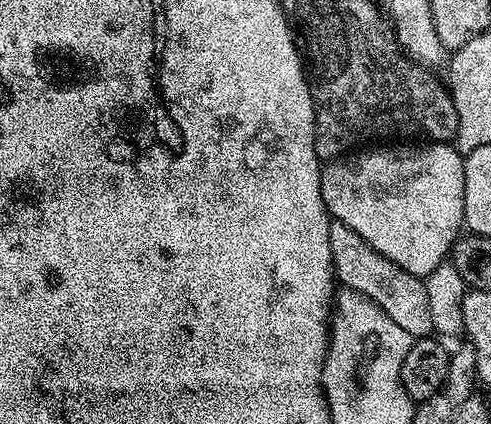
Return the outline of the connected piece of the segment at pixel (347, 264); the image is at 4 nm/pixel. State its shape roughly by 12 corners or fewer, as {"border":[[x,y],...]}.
{"border":[[333,220],[338,285],[379,305],[407,334],[433,328],[422,277],[379,254]]}

